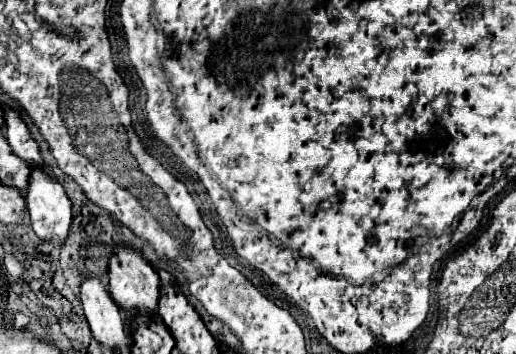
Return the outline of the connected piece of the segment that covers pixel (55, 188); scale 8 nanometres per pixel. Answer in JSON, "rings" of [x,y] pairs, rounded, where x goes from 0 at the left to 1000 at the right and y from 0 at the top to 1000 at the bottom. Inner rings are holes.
{"rings":[[[64,477],[52,534],[52,590],[72,669],[99,692],[122,692],[138,641],[138,568],[126,534],[87,483]]]}

